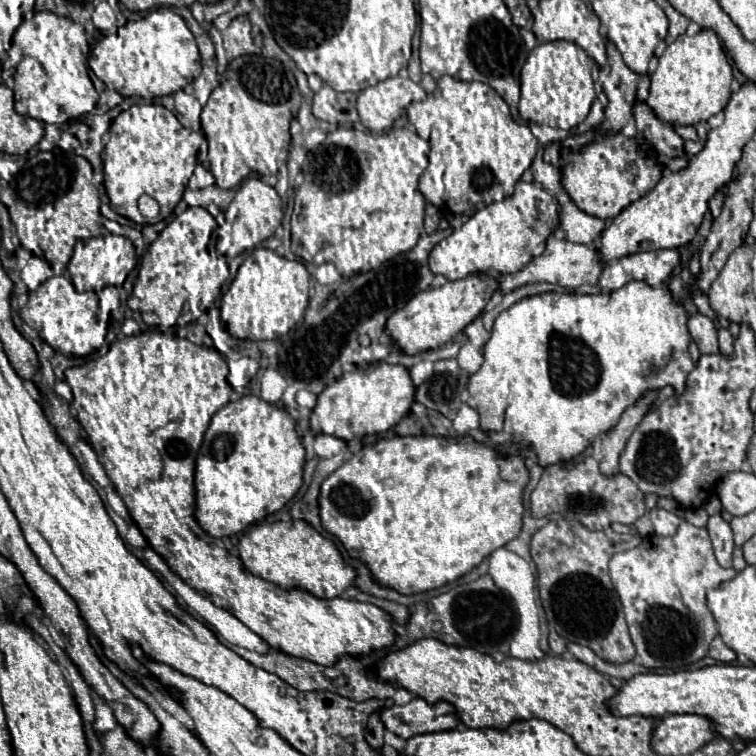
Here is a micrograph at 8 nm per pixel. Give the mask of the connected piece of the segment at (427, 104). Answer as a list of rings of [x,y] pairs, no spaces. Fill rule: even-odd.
[[[444,75],[442,79],[434,79],[436,81],[436,89],[432,91],[432,93],[427,93],[427,98],[424,101],[412,101],[410,105],[406,109],[406,114],[408,116],[408,109],[434,109],[434,113],[432,113],[432,117],[434,117],[434,125],[432,125],[432,129],[430,129],[430,137],[427,140],[430,143],[430,153],[428,153],[428,167],[424,169],[424,173],[420,175],[420,191],[422,191],[422,195],[426,197],[426,201],[430,201],[434,207],[438,207],[438,209],[450,209],[452,213],[464,213],[464,215],[474,215],[476,211],[480,211],[482,207],[488,207],[490,203],[496,203],[496,201],[502,201],[504,197],[508,197],[512,191],[514,191],[514,185],[516,185],[516,181],[520,179],[520,175],[528,169],[532,165],[534,157],[537,153],[539,144],[538,140],[534,135],[532,135],[532,131],[530,131],[530,127],[528,125],[520,125],[520,123],[516,123],[514,119],[512,119],[512,115],[510,115],[510,109],[508,109],[508,105],[506,105],[506,101],[490,87],[490,85],[486,85],[486,83],[480,83],[480,81],[472,81],[472,83],[466,83],[466,81],[458,81],[458,79],[454,79],[454,77],[450,77],[450,75]]]

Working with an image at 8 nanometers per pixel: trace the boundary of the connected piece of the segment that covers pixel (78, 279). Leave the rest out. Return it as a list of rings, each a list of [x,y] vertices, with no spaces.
[[[100,235],[78,241],[74,245],[72,259],[68,263],[68,273],[78,291],[100,291],[108,285],[122,285],[126,275],[136,267],[136,251],[130,239],[122,235]]]

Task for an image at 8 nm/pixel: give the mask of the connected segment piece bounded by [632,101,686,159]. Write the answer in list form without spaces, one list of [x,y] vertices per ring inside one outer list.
[[[634,101],[632,113],[636,119],[638,133],[664,157],[686,157],[684,139],[674,133],[672,125],[660,121],[644,101]]]

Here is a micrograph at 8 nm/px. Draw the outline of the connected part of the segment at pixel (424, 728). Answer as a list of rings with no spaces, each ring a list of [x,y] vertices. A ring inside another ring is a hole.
[[[416,697],[406,705],[392,705],[380,709],[380,721],[392,733],[402,739],[410,739],[420,733],[448,731],[458,725],[458,715],[454,707],[446,701],[428,705],[424,699]]]

